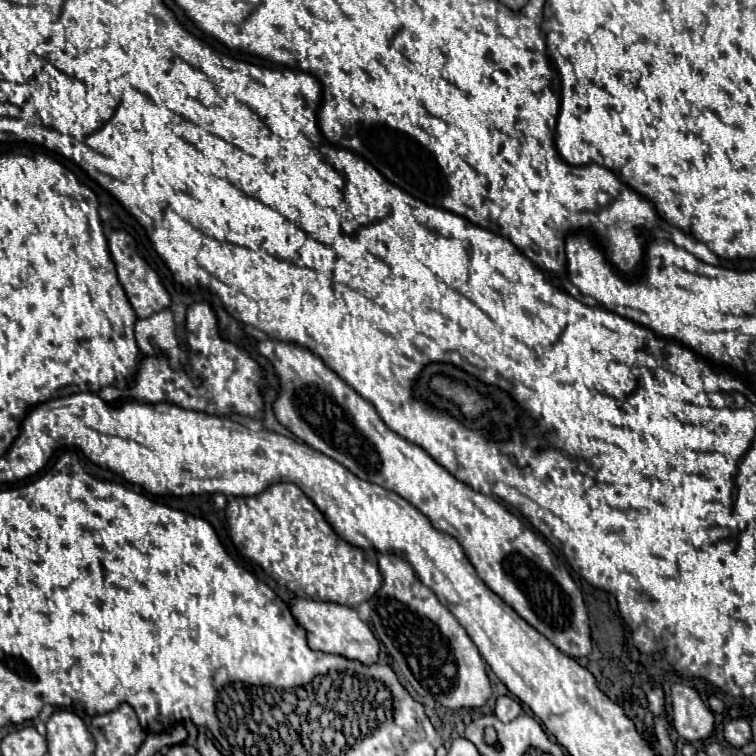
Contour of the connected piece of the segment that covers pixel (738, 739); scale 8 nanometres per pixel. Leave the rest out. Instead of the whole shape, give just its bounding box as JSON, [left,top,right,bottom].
[725,721,751,747]

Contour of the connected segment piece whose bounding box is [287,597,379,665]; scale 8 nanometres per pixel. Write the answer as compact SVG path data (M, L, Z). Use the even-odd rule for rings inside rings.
M295 597L287 605L291 609L293 619L307 631L307 645L311 649L317 649L323 653L337 653L353 661L361 661L365 665L377 663L379 641L375 639L369 625L359 619L355 609L339 603L325 603L325 601L315 601L307 597Z

